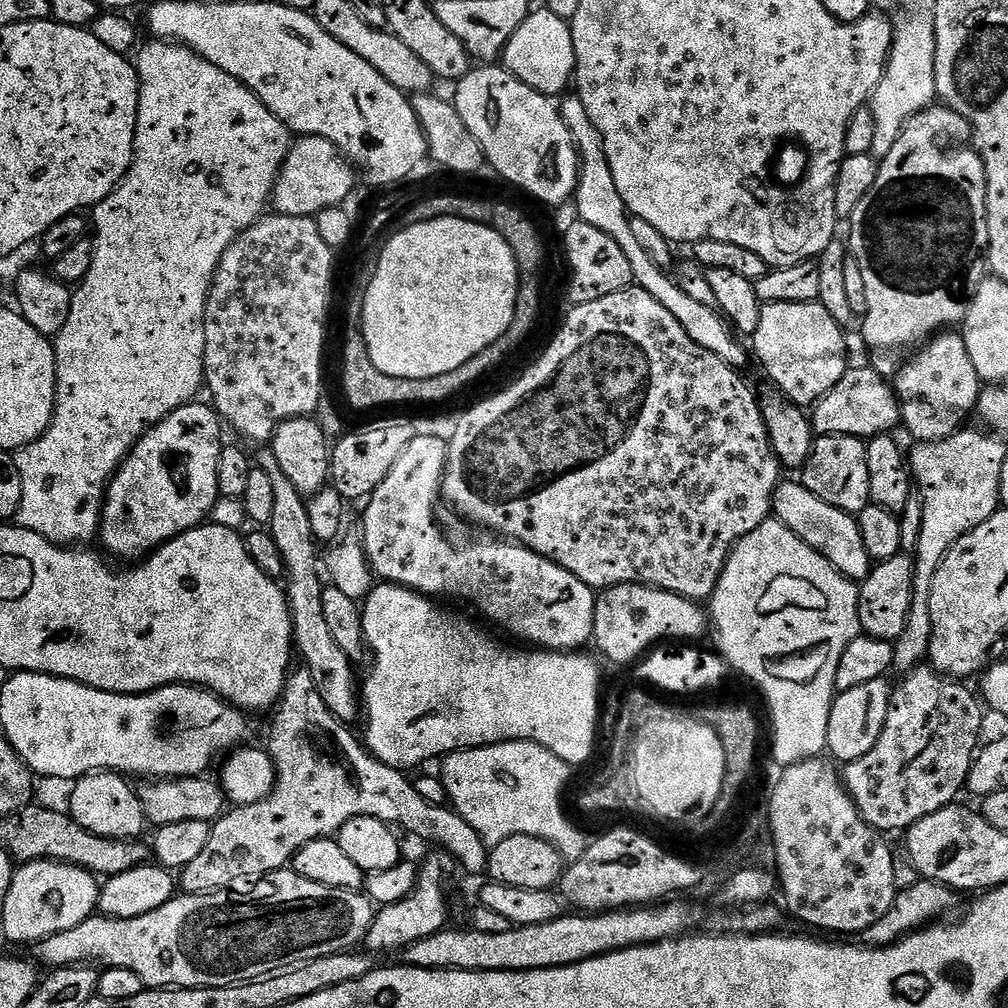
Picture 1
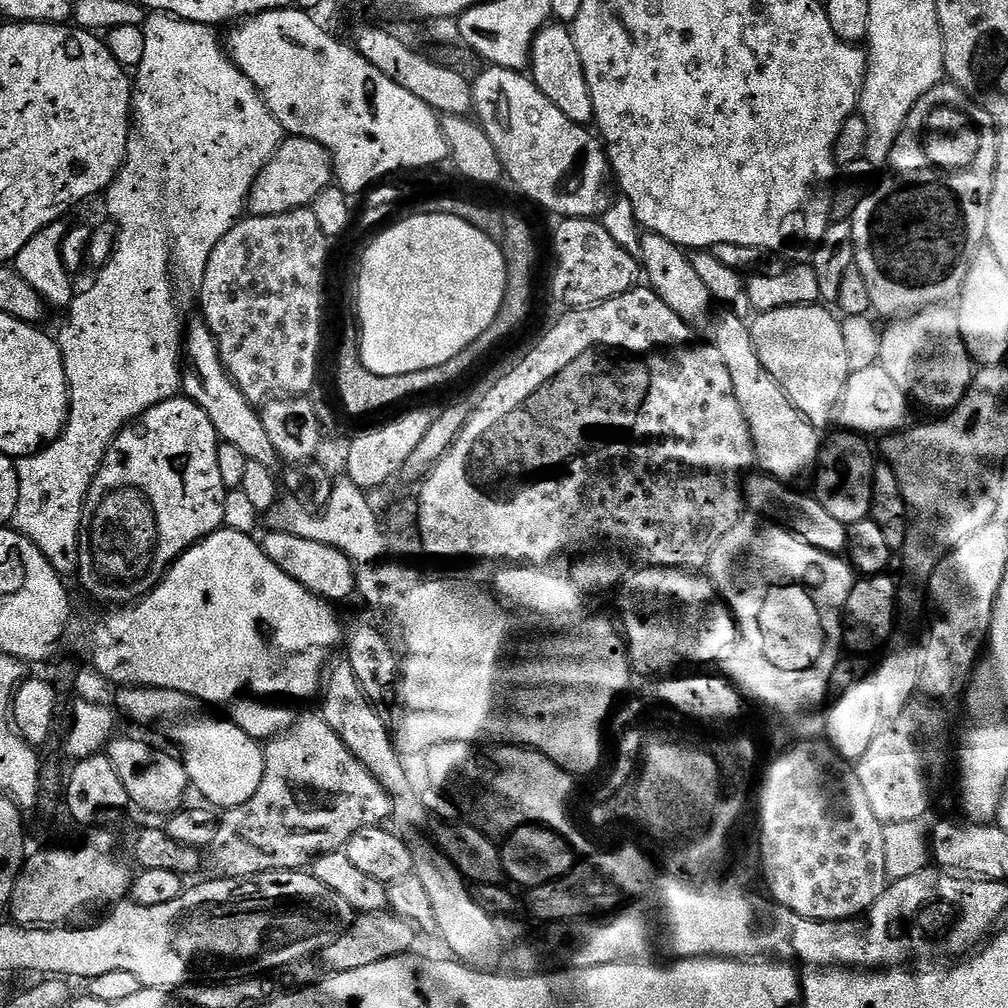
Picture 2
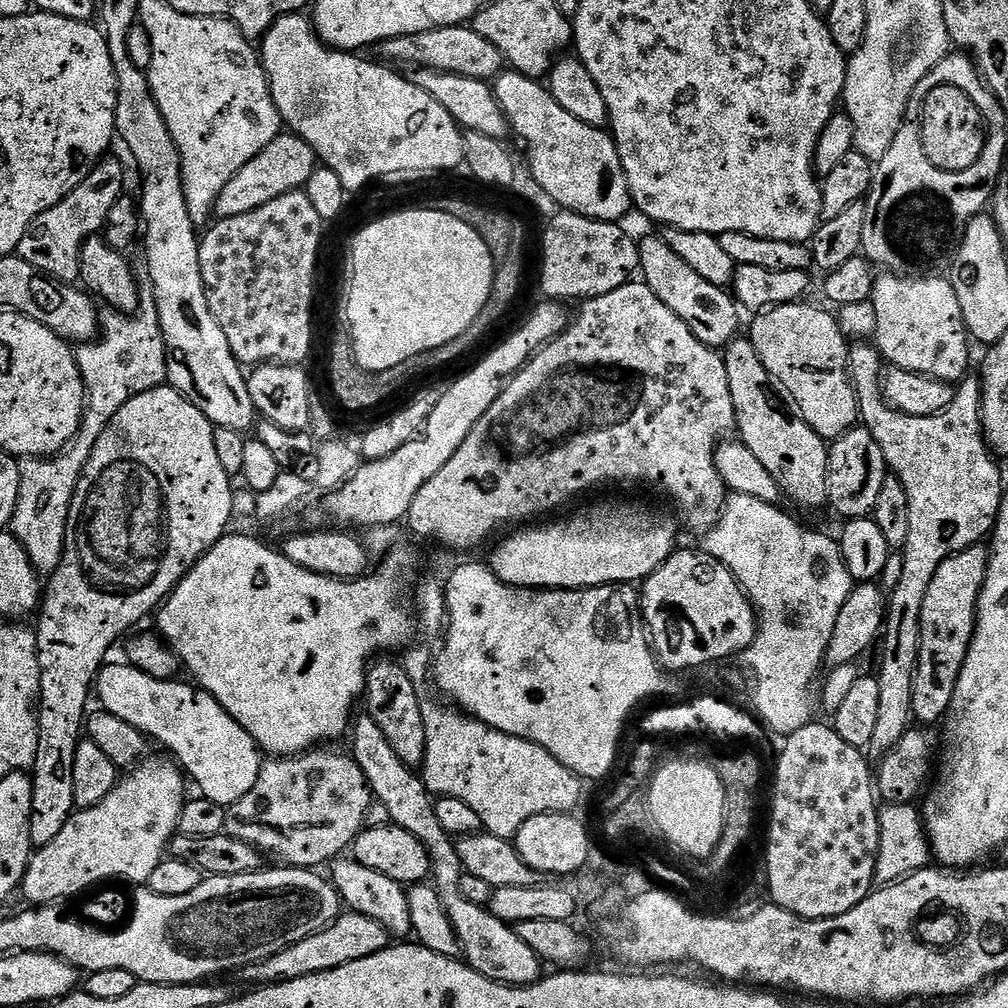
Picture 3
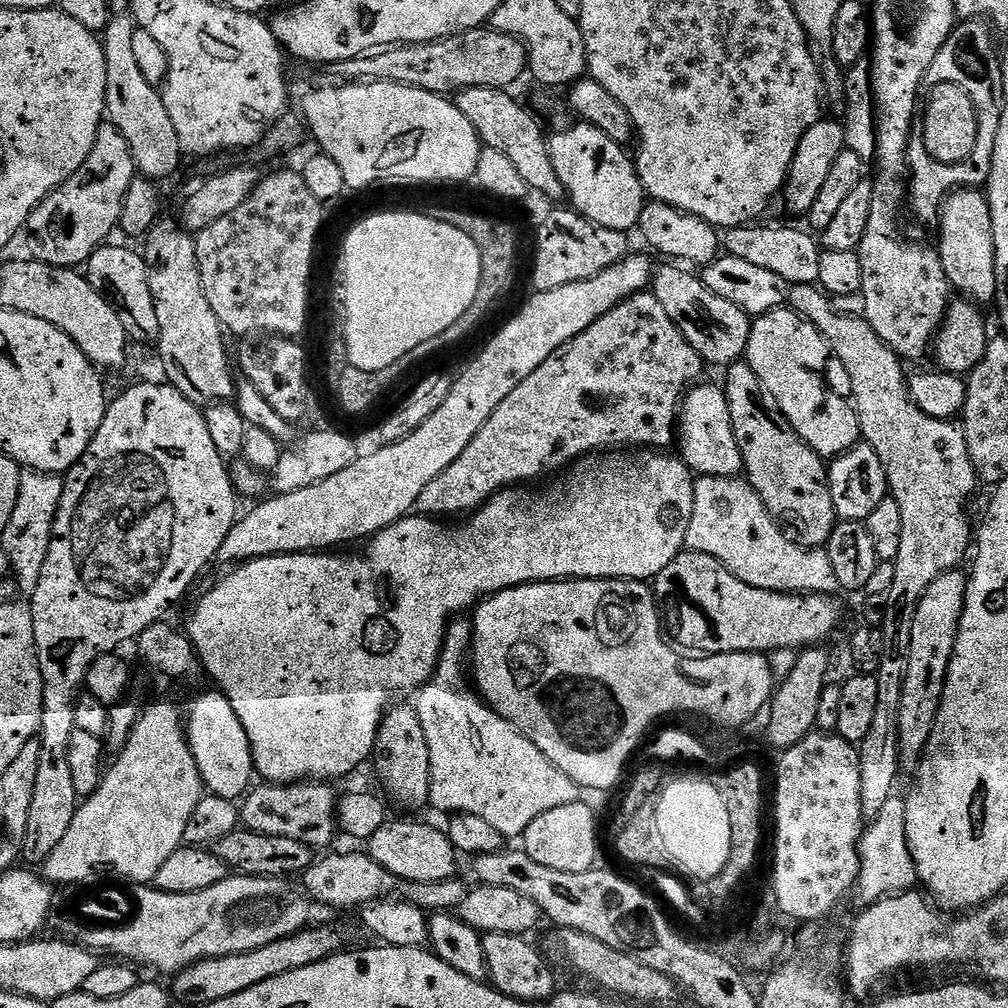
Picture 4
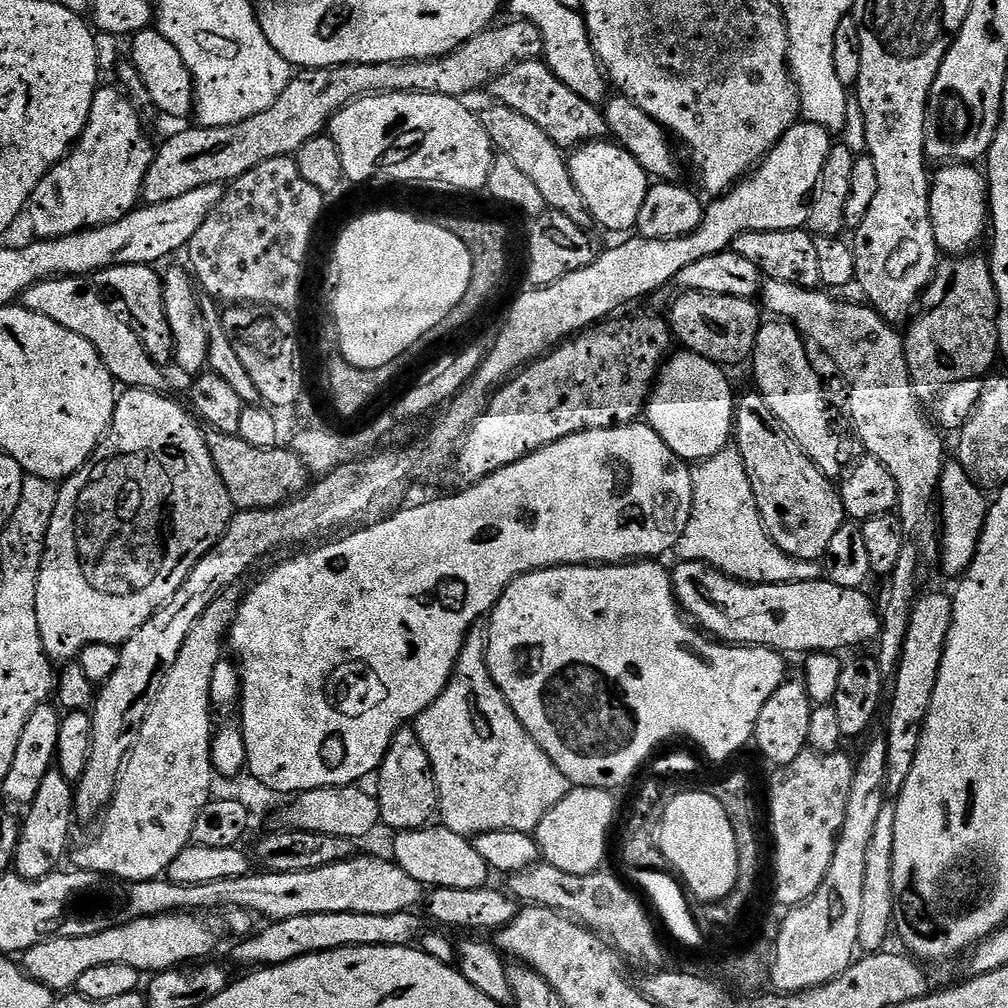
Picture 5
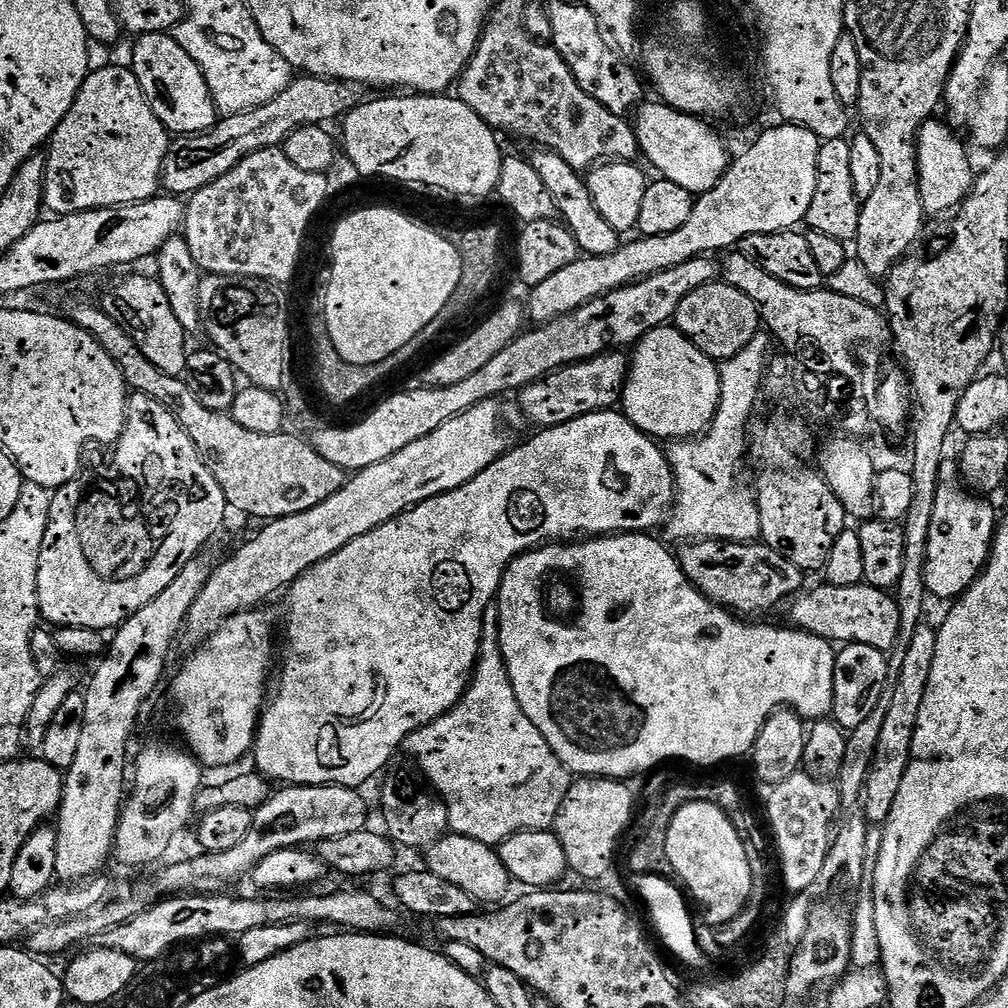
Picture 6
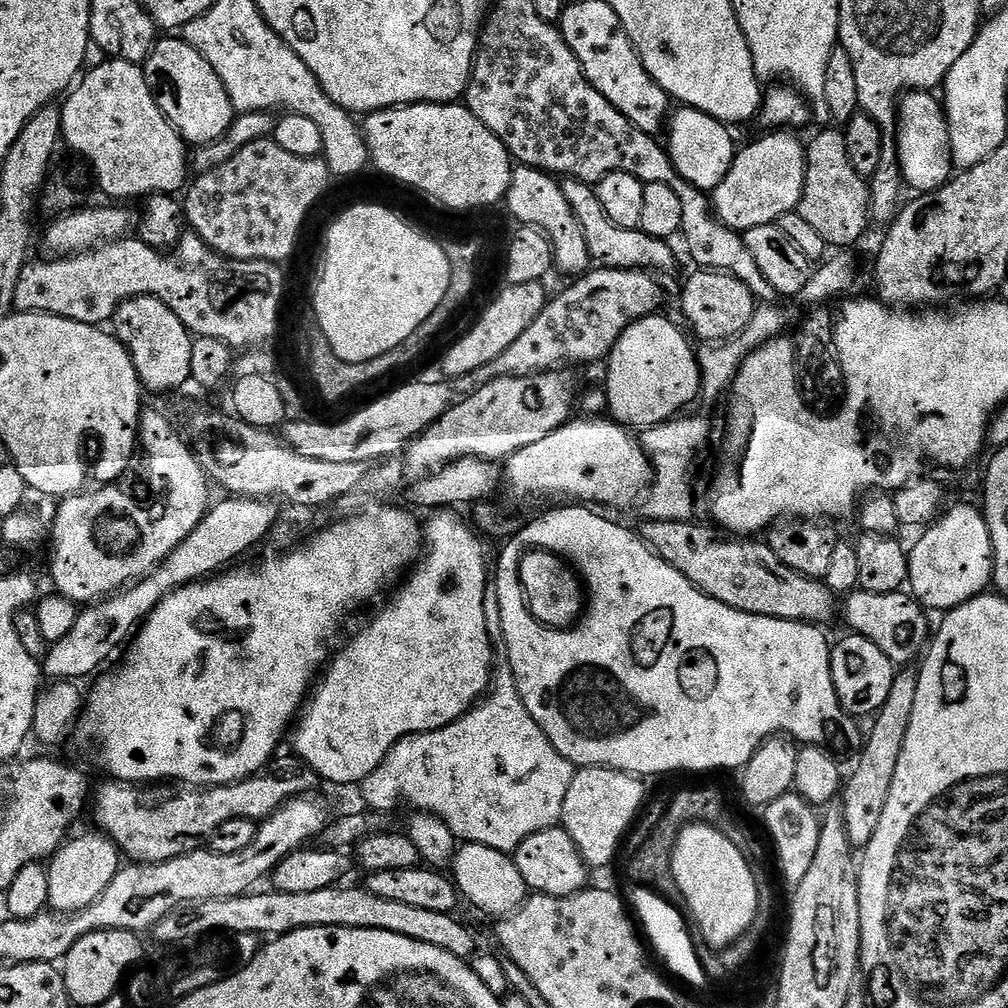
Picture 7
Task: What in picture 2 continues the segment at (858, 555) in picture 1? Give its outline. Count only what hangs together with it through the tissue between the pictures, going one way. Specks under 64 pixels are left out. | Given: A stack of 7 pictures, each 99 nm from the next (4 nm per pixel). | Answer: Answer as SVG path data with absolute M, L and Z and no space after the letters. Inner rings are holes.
M752 474L745 479L744 492L749 505L752 504L760 512L769 512L769 517L775 518L781 525L792 529L798 536L803 536L806 542L812 546L818 546L823 552L840 554L848 546L848 528L822 506L815 495L803 496L800 492L795 492L795 487L789 486L785 481L778 480L774 476L767 474Z

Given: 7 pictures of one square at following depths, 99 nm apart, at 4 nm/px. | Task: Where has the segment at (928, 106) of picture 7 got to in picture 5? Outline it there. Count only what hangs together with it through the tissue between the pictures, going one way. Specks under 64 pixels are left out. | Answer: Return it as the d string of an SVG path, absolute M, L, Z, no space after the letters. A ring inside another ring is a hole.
M967 163L943 165L930 180L928 201L930 202L930 222L934 226L936 247L941 253L955 258L971 253L980 239L985 239L990 224L988 203L988 178L979 167Z

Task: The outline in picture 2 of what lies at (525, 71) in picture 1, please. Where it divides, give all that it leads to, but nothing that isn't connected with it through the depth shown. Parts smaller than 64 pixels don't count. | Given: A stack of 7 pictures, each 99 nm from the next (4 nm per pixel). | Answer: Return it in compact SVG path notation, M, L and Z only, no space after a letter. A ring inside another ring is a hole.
M549 22L537 33L532 43L532 59L530 61L530 78L576 124L591 125L594 120L594 102L586 86L586 78L582 70L582 62L578 58L578 46L574 42L571 31L559 22Z

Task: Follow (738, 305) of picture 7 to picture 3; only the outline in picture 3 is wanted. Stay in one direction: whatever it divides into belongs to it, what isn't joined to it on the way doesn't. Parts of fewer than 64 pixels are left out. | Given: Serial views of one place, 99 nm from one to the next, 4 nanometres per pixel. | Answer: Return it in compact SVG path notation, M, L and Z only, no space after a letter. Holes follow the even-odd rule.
M663 235L641 239L639 246L639 275L642 277L643 283L648 284L650 290L654 290L654 294L658 294L658 298L662 298L662 302L666 302L666 306L670 306L670 310L674 310L674 314L678 314L678 318L682 318L682 322L686 322L686 326L690 326L690 330L704 345L717 350L727 349L728 345L737 339L739 333L736 331L740 328L741 309L738 307L737 301L725 289L706 282L706 278L702 278L702 274L698 274L698 270L690 270L690 266L686 266L686 262L682 262L682 258L678 258L678 254L674 254L674 250L670 250L667 239Z

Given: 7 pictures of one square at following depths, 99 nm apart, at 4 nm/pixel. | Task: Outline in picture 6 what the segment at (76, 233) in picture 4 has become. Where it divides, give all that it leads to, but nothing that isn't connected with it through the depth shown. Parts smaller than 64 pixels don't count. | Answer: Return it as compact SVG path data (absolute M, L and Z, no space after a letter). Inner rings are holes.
M93 67L74 98L74 106L47 145L45 209L56 216L69 216L151 200L162 188L169 143L170 133L142 94L131 67Z

